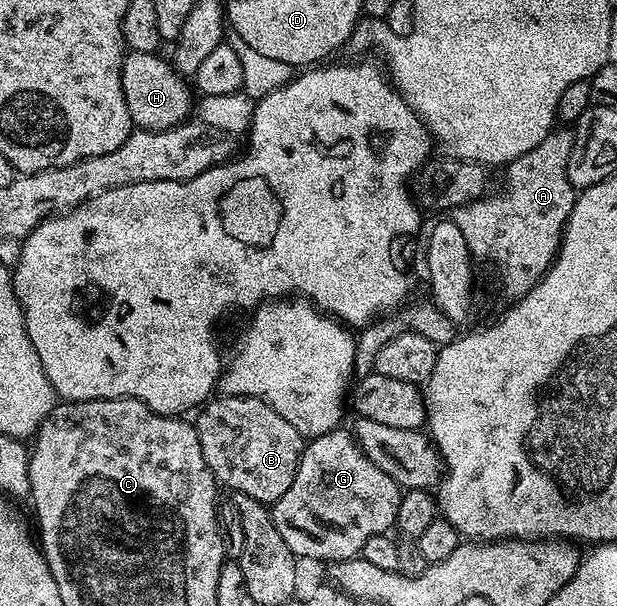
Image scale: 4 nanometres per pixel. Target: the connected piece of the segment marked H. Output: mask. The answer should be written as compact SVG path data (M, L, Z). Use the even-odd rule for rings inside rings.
M129 51L120 69L126 110L130 110L132 123L137 129L145 132L165 132L168 128L185 123L193 115L194 92L189 81L159 54ZM190 114L191 116L188 116Z

